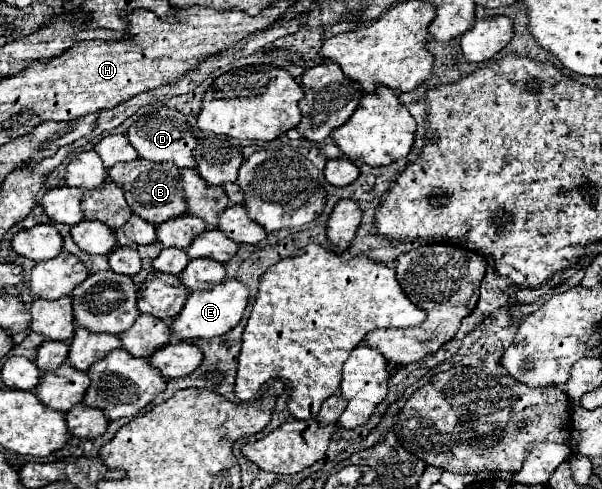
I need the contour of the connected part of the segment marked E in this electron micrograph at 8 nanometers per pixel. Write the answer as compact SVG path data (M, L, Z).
M234 279L220 283L210 291L194 291L184 301L182 311L170 321L170 331L172 331L170 343L176 343L176 337L178 341L198 341L198 339L208 341L212 337L220 337L242 319L246 305L248 305L248 289L246 285Z

